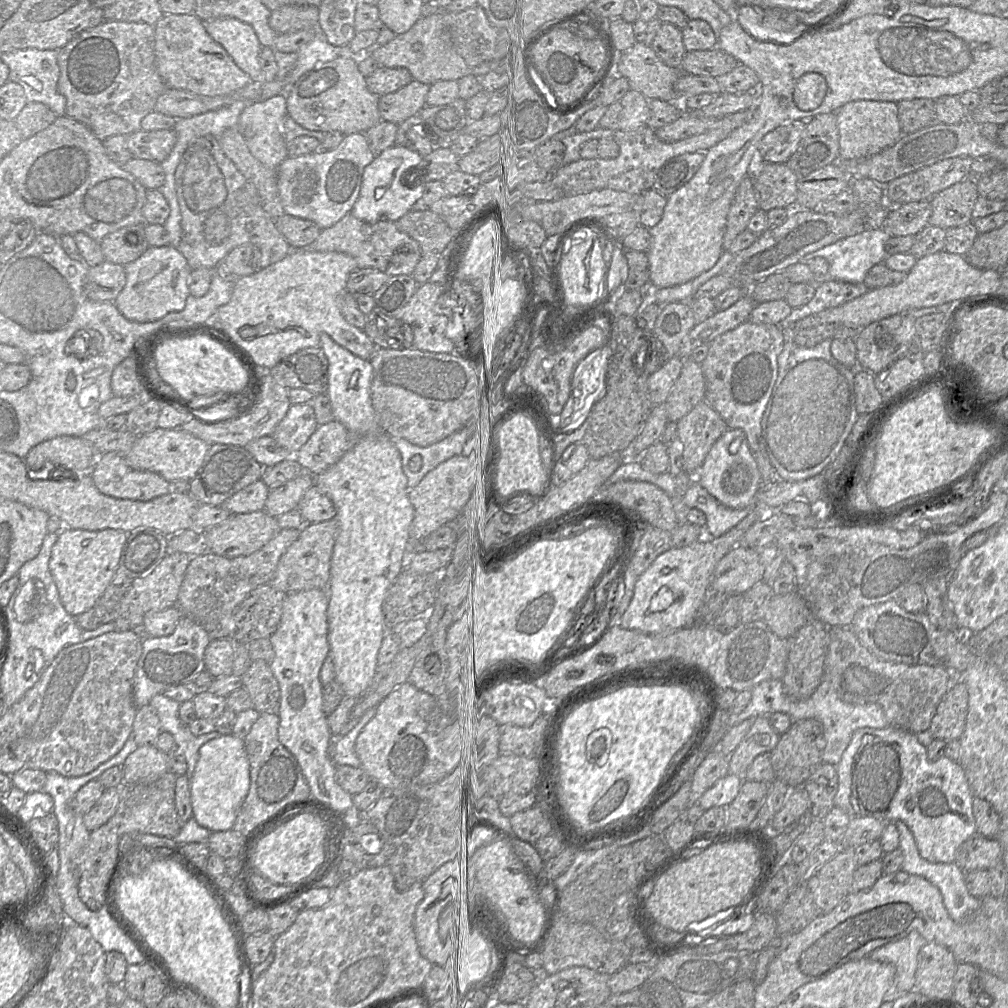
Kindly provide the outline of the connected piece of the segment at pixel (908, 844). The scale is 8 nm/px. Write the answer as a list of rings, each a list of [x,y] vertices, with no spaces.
[[[902,821],[891,822],[895,823],[899,834],[899,849],[903,854],[903,863],[901,870],[912,875],[918,875],[925,878],[941,893],[943,904],[954,921],[965,921],[970,918],[980,907],[980,900],[972,896],[965,884],[965,872],[953,863],[932,863],[922,858],[914,839],[912,832],[907,825]]]

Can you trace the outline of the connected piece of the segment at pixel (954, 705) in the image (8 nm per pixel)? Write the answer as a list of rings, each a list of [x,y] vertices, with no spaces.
[[[963,681],[955,682],[939,702],[928,731],[933,739],[958,740],[968,709],[968,692]]]

